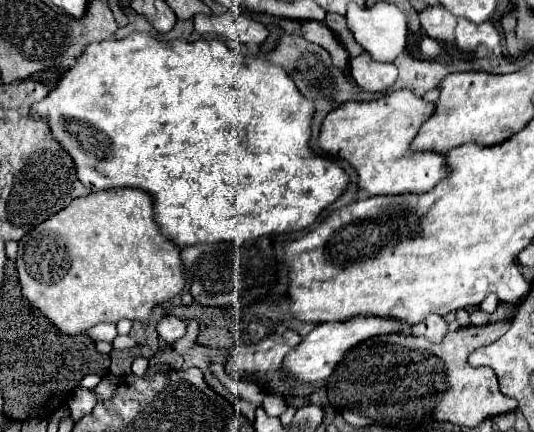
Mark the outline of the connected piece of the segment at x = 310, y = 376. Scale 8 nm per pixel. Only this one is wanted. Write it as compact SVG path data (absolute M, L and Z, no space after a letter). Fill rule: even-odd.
M354 316L348 318L344 322L324 322L318 324L306 338L302 344L298 344L292 354L286 356L284 362L284 370L288 374L292 374L294 380L298 382L318 382L318 380L326 380L332 376L334 366L340 364L340 360L348 354L348 350L352 350L354 346L362 344L368 338L380 336L380 334L396 334L402 332L406 328L404 322L398 322L394 318L386 318L386 316Z

